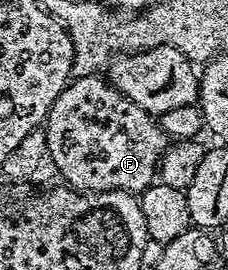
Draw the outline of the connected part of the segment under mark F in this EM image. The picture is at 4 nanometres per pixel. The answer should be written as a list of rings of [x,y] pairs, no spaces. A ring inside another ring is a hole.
[[[100,76],[69,81],[58,100],[54,100],[42,129],[48,145],[47,161],[56,165],[57,172],[68,181],[65,183],[77,192],[123,190],[133,196],[143,194],[157,181],[160,157],[170,145],[168,135],[160,130],[160,125],[153,115],[138,108],[138,104],[118,93],[111,82]]]

